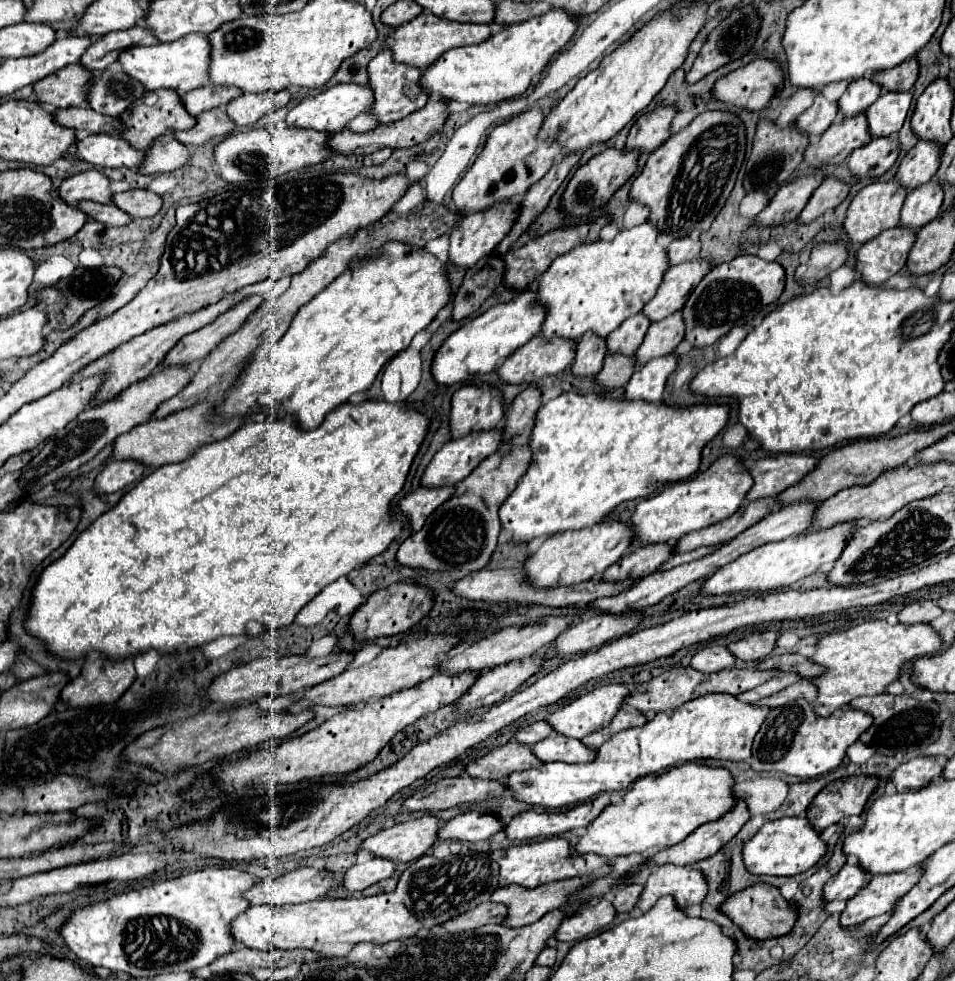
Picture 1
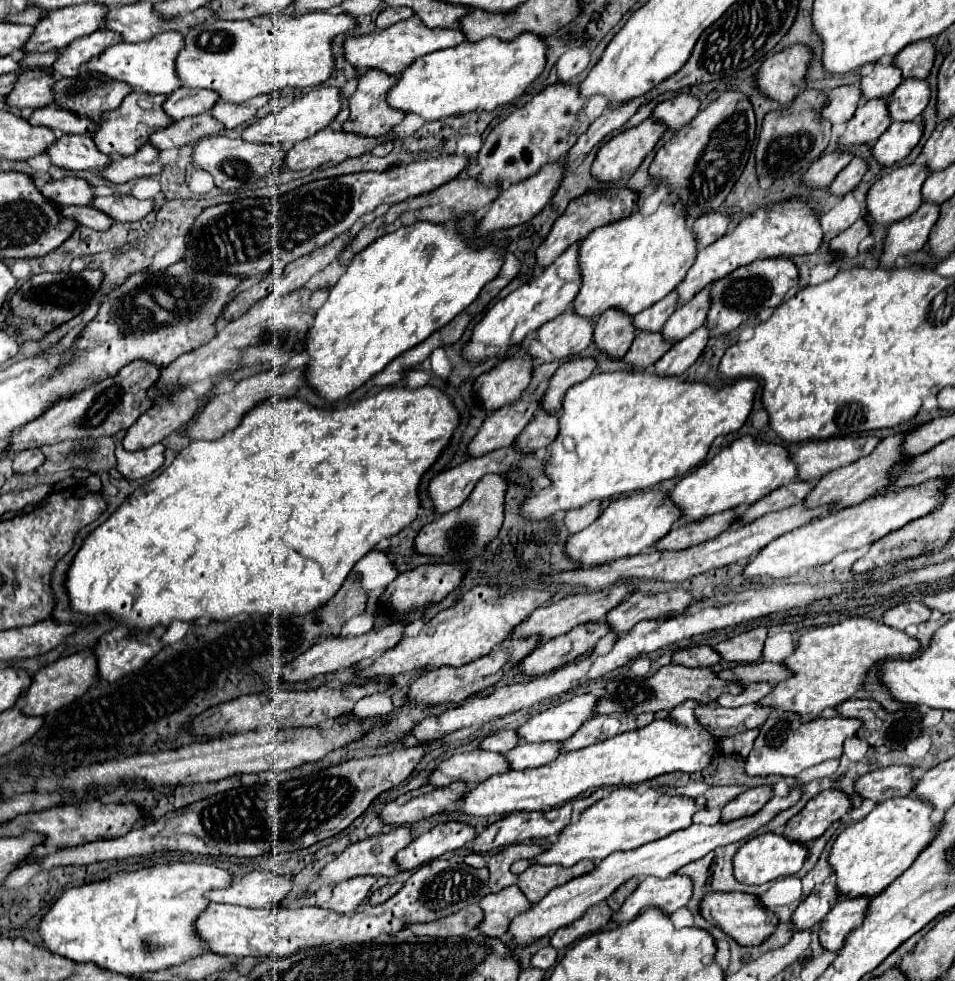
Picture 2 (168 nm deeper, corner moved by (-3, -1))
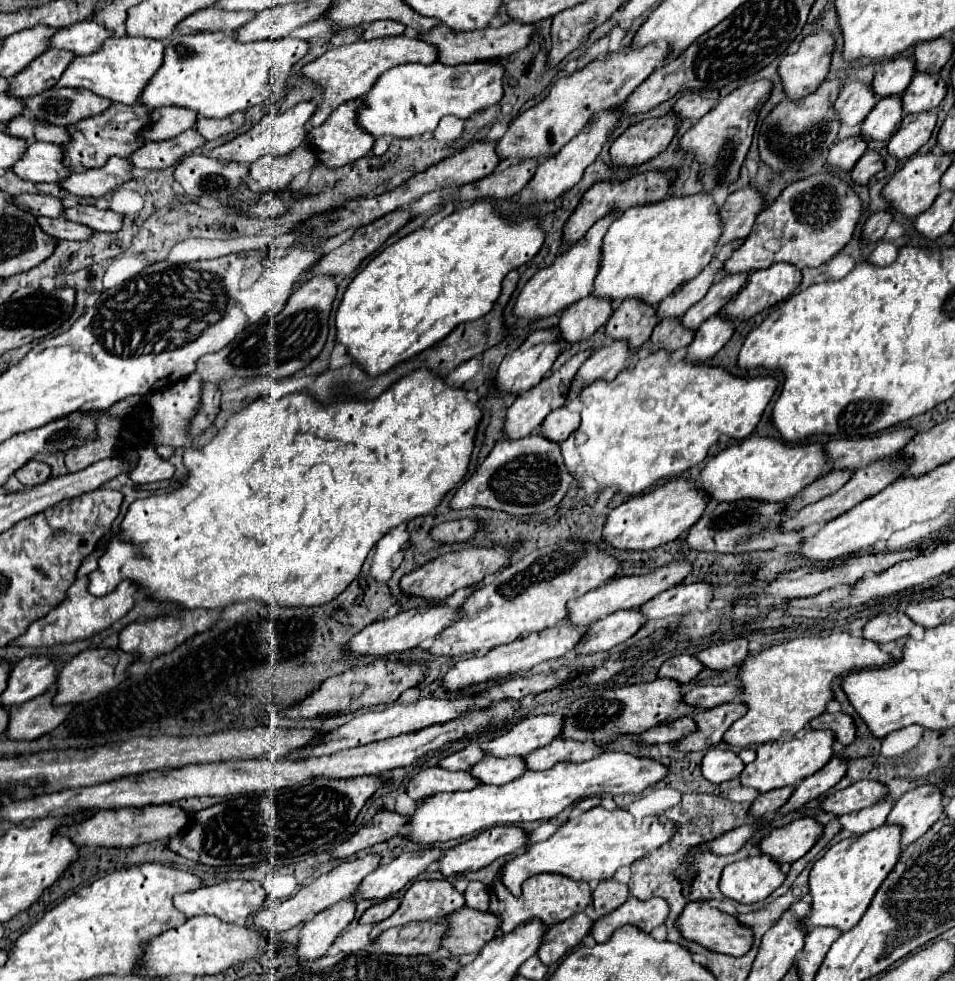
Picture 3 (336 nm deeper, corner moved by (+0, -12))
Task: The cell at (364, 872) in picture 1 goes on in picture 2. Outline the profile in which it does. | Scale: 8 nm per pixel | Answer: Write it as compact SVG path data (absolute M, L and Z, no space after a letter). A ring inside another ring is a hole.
M358 876L354 880L346 880L332 890L332 898L322 904L322 908L334 910L338 914L356 912L358 904L368 896L370 886L376 882L374 876Z

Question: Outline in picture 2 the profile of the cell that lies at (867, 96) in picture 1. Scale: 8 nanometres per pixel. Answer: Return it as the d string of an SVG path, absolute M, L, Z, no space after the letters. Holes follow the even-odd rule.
M876 64L874 70L862 78L860 90L862 90L862 100L872 100L872 98L886 98L890 96L902 82L902 72L894 64Z

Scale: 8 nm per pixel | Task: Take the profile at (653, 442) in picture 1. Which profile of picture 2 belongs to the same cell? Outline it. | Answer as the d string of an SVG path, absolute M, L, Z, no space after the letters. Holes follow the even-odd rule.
M616 370L592 374L566 392L560 414L560 432L546 452L546 474L552 478L552 484L542 490L532 490L522 506L522 514L526 518L546 518L558 510L566 512L580 508L596 498L606 500L620 496L622 492L648 490L662 480L684 476L688 470L704 462L716 436L736 432L744 426L752 410L756 390L758 380L754 378L740 378L728 386L716 388L704 382L682 380L678 376L656 376L652 370ZM566 436L576 442L572 452L564 448Z

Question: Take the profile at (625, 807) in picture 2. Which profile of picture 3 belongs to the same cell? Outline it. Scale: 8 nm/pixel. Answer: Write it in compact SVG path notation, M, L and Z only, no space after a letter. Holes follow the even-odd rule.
M593 807L573 819L569 819L553 837L541 843L529 845L527 853L521 857L513 857L505 863L503 883L513 893L521 893L521 885L525 879L537 873L559 873L579 881L607 881L615 875L615 871L623 865L633 865L643 855L659 849L677 833L675 823L661 823L659 817L645 817L639 825L633 815L625 809L603 809Z

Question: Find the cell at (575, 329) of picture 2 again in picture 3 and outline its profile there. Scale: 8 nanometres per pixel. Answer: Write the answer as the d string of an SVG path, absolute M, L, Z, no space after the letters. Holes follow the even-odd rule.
M581 299L573 303L573 307L567 307L561 313L559 319L559 337L565 343L579 343L583 339L589 339L599 327L603 327L613 311L611 303L605 303L605 299Z

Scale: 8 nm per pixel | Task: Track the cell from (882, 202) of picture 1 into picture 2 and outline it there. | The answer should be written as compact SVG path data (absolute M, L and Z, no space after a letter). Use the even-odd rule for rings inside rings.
M912 162L908 166L900 166L900 168L892 168L886 176L882 176L878 182L872 184L872 188L868 190L868 212L876 222L882 224L892 224L898 222L906 216L910 216L912 212L916 212L920 208L922 200L922 184L928 178L930 170L926 164L922 162Z

